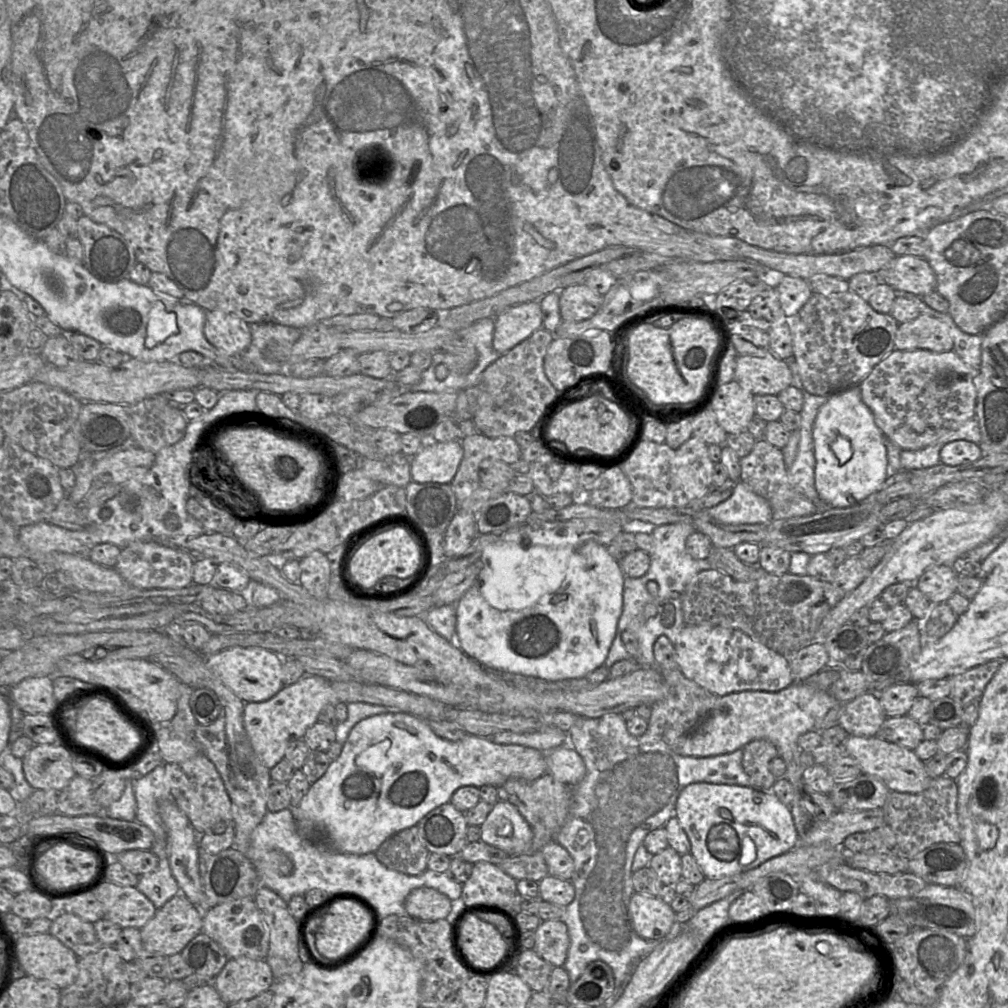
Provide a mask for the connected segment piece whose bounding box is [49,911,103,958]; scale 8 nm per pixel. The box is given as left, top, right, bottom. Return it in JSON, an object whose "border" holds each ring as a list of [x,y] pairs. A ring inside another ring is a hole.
{"border":[[[65,911],[56,912],[53,916],[49,933],[79,958],[96,952],[103,946],[92,923]]]}

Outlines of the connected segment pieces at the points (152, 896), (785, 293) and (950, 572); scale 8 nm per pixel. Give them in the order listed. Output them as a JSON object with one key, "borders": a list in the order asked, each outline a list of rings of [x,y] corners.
{"borders":[[[[169,858],[159,861],[158,867],[149,873],[139,876],[136,888],[142,892],[157,909],[161,908],[172,897],[180,893],[180,888],[175,880]]],[[[790,275],[782,278],[776,290],[787,317],[796,315],[813,295],[807,280]]],[[[933,565],[927,568],[914,583],[932,603],[946,603],[956,593],[957,573],[949,565]]]]}

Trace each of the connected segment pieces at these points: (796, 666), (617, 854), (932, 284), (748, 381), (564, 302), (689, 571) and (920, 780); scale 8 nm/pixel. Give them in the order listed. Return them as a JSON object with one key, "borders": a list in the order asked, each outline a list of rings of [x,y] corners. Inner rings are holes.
{"borders":[[[[812,643],[789,657],[791,673],[797,682],[803,682],[812,675],[827,668],[829,655],[821,643]]],[[[556,711],[556,712],[551,712],[551,713],[538,713],[538,714],[537,714],[537,715],[536,715],[536,718],[537,718],[537,720],[538,720],[538,721],[539,721],[539,722],[541,722],[541,725],[542,725],[542,726],[552,726],[552,727],[558,727],[558,728],[559,728],[559,729],[561,729],[561,730],[563,730],[563,731],[566,731],[566,732],[567,732],[567,734],[568,734],[568,745],[570,745],[570,746],[571,746],[571,747],[572,747],[572,748],[573,748],[573,749],[574,749],[574,750],[575,750],[575,751],[576,751],[576,752],[577,752],[577,753],[578,753],[578,754],[579,754],[579,755],[580,755],[580,756],[581,756],[581,757],[582,757],[582,759],[583,759],[583,761],[584,761],[584,763],[585,763],[585,766],[586,766],[586,774],[585,774],[585,777],[584,777],[584,778],[583,778],[583,779],[582,779],[582,780],[581,780],[581,781],[580,781],[580,782],[579,782],[579,783],[578,783],[578,784],[577,784],[577,785],[576,785],[576,786],[574,786],[574,787],[570,787],[570,789],[572,789],[572,791],[573,791],[573,794],[572,794],[572,805],[571,805],[571,808],[570,808],[570,811],[569,811],[569,814],[568,814],[568,816],[567,816],[567,818],[566,818],[566,821],[565,821],[565,823],[564,823],[564,824],[563,824],[563,826],[562,826],[562,827],[561,827],[561,828],[560,828],[560,830],[559,830],[559,831],[558,831],[558,833],[557,833],[557,835],[556,835],[556,837],[555,837],[555,840],[556,840],[556,841],[557,841],[557,842],[558,842],[558,843],[559,843],[559,844],[560,844],[560,845],[562,845],[562,846],[563,846],[563,847],[564,847],[564,848],[565,848],[565,849],[566,849],[566,850],[567,850],[567,851],[568,851],[568,852],[569,852],[569,854],[570,854],[570,855],[571,855],[571,857],[572,857],[572,859],[573,859],[573,861],[574,861],[574,866],[575,866],[575,869],[574,869],[574,874],[573,874],[573,877],[572,877],[572,879],[571,879],[571,880],[570,880],[570,882],[571,882],[571,883],[572,883],[572,884],[573,884],[573,886],[574,886],[574,888],[575,888],[575,898],[574,898],[574,900],[573,900],[573,901],[572,901],[572,902],[571,902],[571,903],[570,903],[570,904],[569,904],[569,905],[568,905],[568,906],[566,906],[566,907],[562,907],[562,908],[563,908],[563,909],[564,909],[564,911],[563,911],[563,921],[564,921],[564,922],[565,922],[565,924],[566,924],[566,925],[567,925],[567,928],[568,928],[568,934],[569,934],[569,938],[570,938],[570,946],[569,946],[569,949],[568,949],[568,954],[567,954],[567,959],[566,959],[566,962],[565,962],[565,964],[564,964],[564,966],[563,966],[563,968],[564,968],[564,969],[565,969],[565,970],[566,970],[566,971],[567,971],[567,972],[568,972],[568,971],[569,971],[569,975],[570,975],[570,978],[571,978],[571,980],[575,980],[575,979],[576,979],[576,977],[577,977],[577,976],[579,976],[579,975],[581,975],[581,973],[582,973],[582,972],[583,972],[583,971],[584,971],[584,969],[585,969],[585,967],[586,967],[586,966],[587,966],[587,965],[588,965],[588,964],[589,964],[589,963],[590,963],[590,962],[595,962],[595,961],[601,961],[601,962],[605,962],[605,963],[606,963],[606,964],[608,964],[608,965],[609,965],[609,966],[610,966],[610,967],[611,967],[611,968],[612,968],[612,970],[613,970],[613,973],[614,973],[614,979],[615,979],[615,982],[616,982],[616,985],[617,985],[617,986],[618,986],[618,987],[620,987],[620,986],[622,986],[622,985],[623,985],[623,984],[624,984],[624,983],[625,983],[625,982],[626,982],[626,980],[627,980],[627,979],[628,979],[628,977],[629,977],[629,975],[630,975],[630,973],[631,973],[631,972],[632,972],[632,970],[633,970],[633,969],[634,969],[634,967],[635,967],[635,965],[636,965],[636,964],[637,964],[637,963],[638,963],[638,961],[639,961],[639,960],[640,960],[640,959],[642,959],[642,958],[643,958],[643,957],[645,957],[645,956],[647,956],[647,955],[648,955],[648,954],[650,954],[650,953],[651,953],[651,952],[652,952],[652,951],[653,951],[653,950],[654,950],[654,949],[655,949],[655,948],[656,948],[656,947],[657,947],[657,946],[658,946],[658,945],[659,945],[659,944],[660,944],[660,943],[661,943],[661,942],[662,942],[662,941],[663,941],[663,940],[645,940],[645,939],[643,939],[643,938],[641,938],[641,937],[640,937],[640,936],[639,936],[639,935],[638,935],[638,934],[637,934],[637,933],[636,933],[636,932],[635,932],[635,930],[634,930],[634,928],[633,928],[633,923],[632,923],[632,920],[631,920],[631,917],[630,917],[630,914],[629,914],[629,908],[628,908],[628,905],[629,905],[629,901],[630,901],[630,898],[631,898],[631,897],[632,897],[632,895],[630,895],[630,896],[629,896],[629,900],[628,900],[628,901],[627,901],[627,899],[626,899],[626,898],[625,898],[625,863],[626,863],[626,851],[627,851],[627,846],[628,846],[628,843],[629,843],[629,841],[630,841],[630,840],[631,840],[631,838],[632,838],[632,836],[633,836],[633,834],[634,834],[634,832],[635,832],[635,830],[636,830],[636,829],[638,829],[638,828],[642,828],[642,827],[641,827],[641,825],[640,825],[640,824],[642,824],[642,823],[643,823],[643,822],[644,822],[644,821],[645,821],[645,820],[646,820],[646,819],[647,819],[647,818],[649,818],[649,817],[651,817],[651,816],[653,816],[653,815],[655,815],[655,814],[656,814],[656,813],[658,813],[658,812],[659,812],[659,811],[660,811],[660,810],[661,810],[661,809],[662,809],[662,808],[664,808],[664,807],[665,807],[665,806],[666,806],[666,805],[667,805],[667,804],[668,804],[668,803],[669,803],[669,802],[670,802],[670,801],[671,801],[671,800],[672,800],[672,799],[673,799],[673,800],[677,800],[677,797],[678,797],[678,795],[679,795],[679,794],[680,794],[680,793],[681,793],[681,791],[682,791],[682,790],[683,790],[683,789],[684,789],[684,788],[685,788],[685,787],[686,787],[686,786],[687,786],[687,785],[690,785],[690,784],[694,784],[694,783],[713,783],[713,784],[726,784],[726,785],[739,785],[739,786],[751,786],[751,780],[750,780],[750,778],[749,778],[749,776],[748,776],[748,775],[747,775],[747,774],[746,774],[746,772],[745,772],[745,770],[744,770],[744,768],[743,768],[743,766],[742,766],[742,752],[741,752],[741,751],[740,751],[740,750],[739,750],[739,749],[738,749],[738,750],[736,750],[736,751],[734,751],[734,752],[732,752],[732,753],[726,753],[726,754],[720,754],[720,755],[715,755],[715,756],[709,756],[709,757],[695,757],[695,756],[684,756],[684,755],[682,755],[682,754],[680,754],[680,753],[678,753],[678,751],[676,751],[676,749],[675,749],[675,748],[672,748],[672,747],[671,747],[671,746],[669,746],[669,745],[667,745],[667,744],[666,744],[666,743],[665,743],[665,742],[664,742],[664,741],[663,741],[663,740],[661,740],[661,738],[659,738],[659,737],[658,737],[658,736],[655,736],[655,735],[652,735],[652,734],[650,734],[650,733],[645,733],[645,734],[643,734],[643,735],[641,735],[641,736],[633,736],[633,735],[632,735],[632,734],[630,734],[630,733],[629,733],[629,731],[628,731],[628,730],[627,730],[627,727],[626,727],[626,719],[625,719],[625,718],[624,718],[624,717],[623,717],[623,716],[622,716],[622,715],[620,715],[620,714],[606,714],[606,715],[604,715],[604,716],[602,716],[602,717],[598,717],[598,718],[585,718],[585,717],[581,717],[581,716],[578,716],[578,715],[574,715],[574,714],[571,714],[571,713],[568,713],[568,712],[564,712],[564,711]]],[[[896,256],[877,273],[897,292],[920,297],[935,291],[937,285],[936,274],[923,257]]],[[[765,353],[738,355],[735,379],[753,395],[778,395],[791,386],[793,376],[785,360]]],[[[570,284],[559,291],[559,309],[563,321],[579,322],[592,317],[602,306],[603,295],[585,284]]],[[[687,522],[652,527],[653,552],[649,570],[640,578],[626,577],[624,580],[618,631],[631,659],[640,664],[655,665],[653,647],[660,636],[668,637],[676,645],[686,625],[682,610],[684,589],[696,574],[713,569],[708,558],[696,560],[686,551],[686,540],[695,531],[695,527]]],[[[849,736],[844,752],[856,760],[863,774],[881,779],[890,791],[915,794],[927,789],[933,781],[928,774],[925,763],[913,750],[885,741],[878,736]]]]}

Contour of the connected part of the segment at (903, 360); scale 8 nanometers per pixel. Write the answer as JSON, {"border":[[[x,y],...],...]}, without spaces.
{"border":[[[894,350],[881,360],[857,387],[886,440],[902,450],[918,450],[940,444],[942,437],[974,418],[976,388],[973,380],[976,374],[977,369],[966,364],[952,350]]]}

